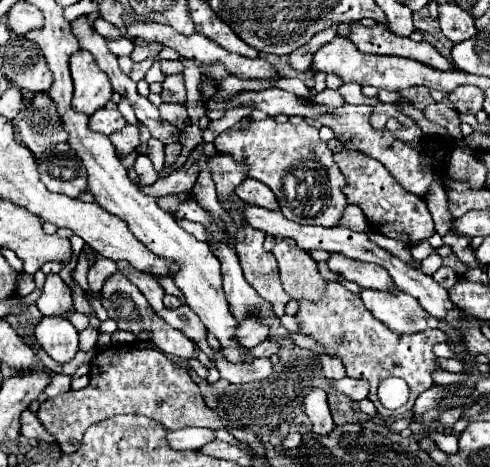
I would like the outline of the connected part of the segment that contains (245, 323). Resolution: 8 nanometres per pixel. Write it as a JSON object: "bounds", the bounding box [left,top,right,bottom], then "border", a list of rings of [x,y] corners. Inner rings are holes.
{"bounds":[234,317,268,347],"border":[[[252,317],[242,319],[236,327],[234,327],[234,339],[244,345],[244,347],[254,347],[258,343],[262,343],[264,339],[268,339],[268,327],[254,321]]]}

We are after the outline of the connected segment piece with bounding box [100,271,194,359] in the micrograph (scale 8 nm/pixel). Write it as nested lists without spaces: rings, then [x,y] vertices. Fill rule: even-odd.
[[[114,273],[110,275],[106,281],[104,281],[104,287],[102,287],[102,305],[104,309],[108,311],[110,319],[114,319],[118,323],[118,329],[124,329],[124,331],[130,331],[134,335],[142,333],[142,331],[148,331],[152,335],[152,343],[164,351],[166,355],[174,355],[174,357],[180,357],[180,359],[192,359],[194,355],[194,343],[178,329],[174,329],[172,325],[168,325],[154,309],[152,305],[148,303],[148,299],[144,297],[144,293],[128,279],[124,277],[122,273]]]

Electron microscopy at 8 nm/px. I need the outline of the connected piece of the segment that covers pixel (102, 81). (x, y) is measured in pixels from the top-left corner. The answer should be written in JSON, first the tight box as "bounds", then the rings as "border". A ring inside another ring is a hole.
{"bounds":[70,51,112,115],"border":[[[78,51],[70,57],[70,71],[74,81],[72,107],[76,111],[92,115],[112,99],[110,79],[104,71],[100,71],[88,51]]]}

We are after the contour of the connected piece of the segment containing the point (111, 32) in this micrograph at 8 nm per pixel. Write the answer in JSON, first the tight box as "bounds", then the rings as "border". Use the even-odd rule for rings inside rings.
{"bounds":[94,18,121,40],"border":[[[103,18],[96,19],[94,26],[98,34],[102,35],[103,37],[110,37],[113,40],[121,38],[119,29]]]}

